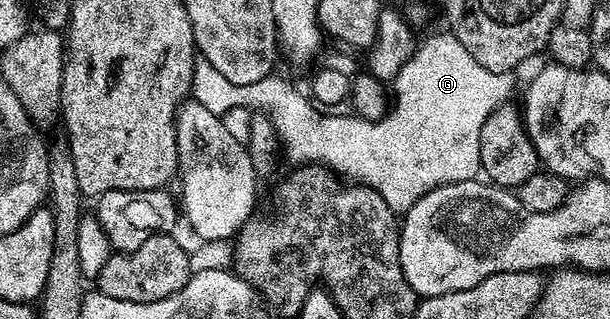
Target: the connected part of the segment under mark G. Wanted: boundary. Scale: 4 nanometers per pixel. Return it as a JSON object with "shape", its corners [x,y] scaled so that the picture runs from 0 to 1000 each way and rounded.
{"shape":[[[739,97],[715,100],[695,129],[687,129],[679,185],[652,219],[649,248],[639,276],[649,285],[646,323],[623,376],[603,379],[582,357],[570,364],[536,364],[503,298],[500,304],[472,251],[456,232],[444,232],[413,266],[385,266],[366,232],[357,232],[341,188],[323,185],[315,248],[313,310],[323,313],[338,345],[362,367],[366,351],[384,335],[403,335],[411,345],[436,345],[436,361],[452,401],[457,461],[472,486],[479,520],[523,514],[551,542],[552,555],[570,571],[598,577],[610,589],[643,649],[651,671],[667,665],[687,614],[715,589],[721,577],[743,577],[759,564],[777,564],[789,549],[787,423],[797,370],[810,342],[834,310],[846,276],[844,223],[805,229],[795,210],[777,194],[770,157],[751,132]]]}

